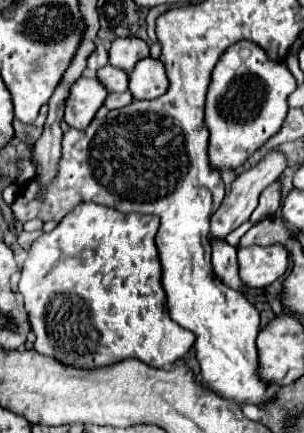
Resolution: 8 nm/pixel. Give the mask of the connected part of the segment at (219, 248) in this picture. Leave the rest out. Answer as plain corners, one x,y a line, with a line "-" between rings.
217,239
211,241
211,247
213,247
213,271
227,287
243,295
253,295
253,297
265,295
265,289
251,289
243,285
237,273
237,249
235,247
231,247
227,241
217,241

